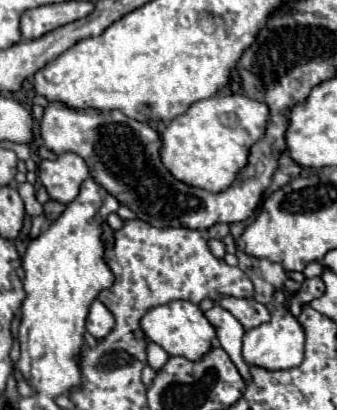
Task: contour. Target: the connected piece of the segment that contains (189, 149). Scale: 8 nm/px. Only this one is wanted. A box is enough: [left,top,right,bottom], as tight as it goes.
[162,95,268,191]

